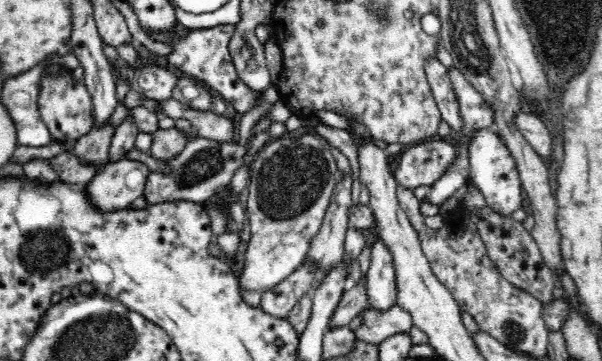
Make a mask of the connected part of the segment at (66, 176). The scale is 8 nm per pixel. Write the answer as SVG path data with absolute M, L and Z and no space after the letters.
M62 151L57 155L48 158L50 167L59 177L59 181L73 187L84 187L92 181L97 174L97 168L83 166L80 159L70 151Z

